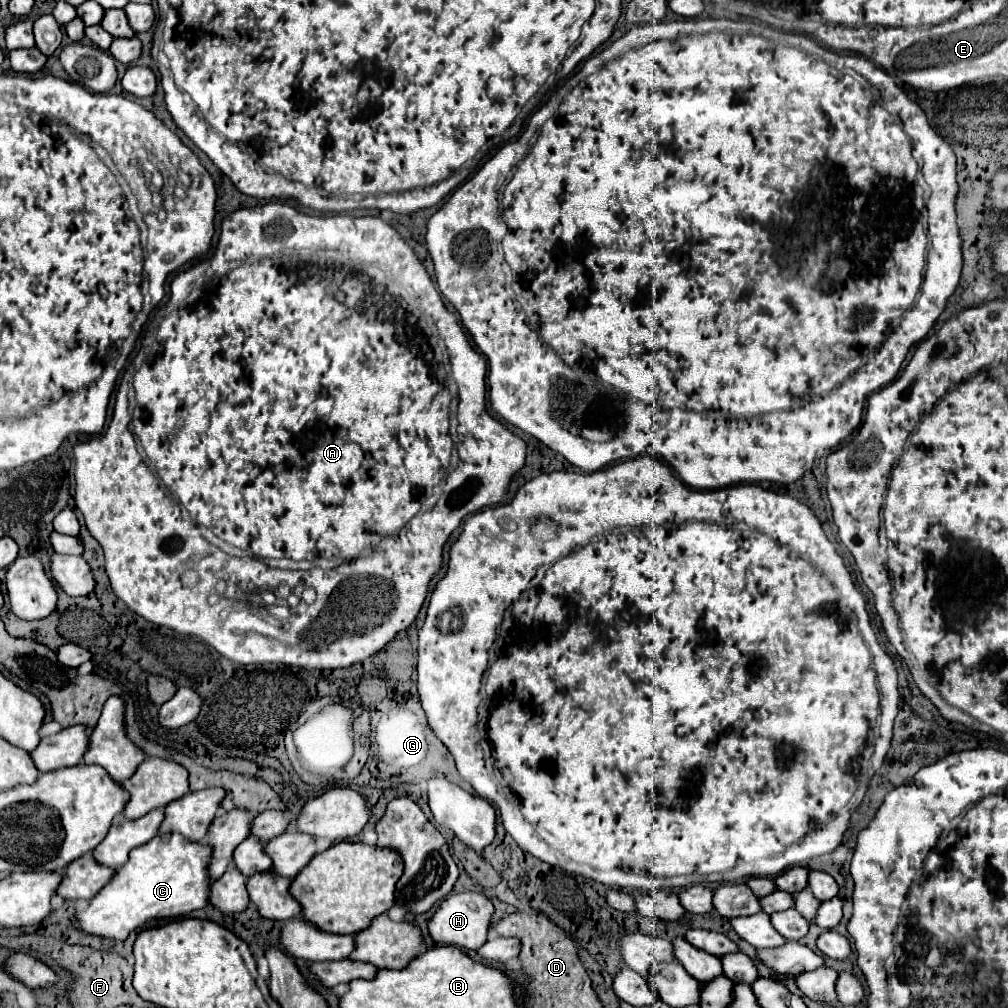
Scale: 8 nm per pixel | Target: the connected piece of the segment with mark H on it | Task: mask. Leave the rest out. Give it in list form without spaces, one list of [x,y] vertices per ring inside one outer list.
[[[478,892],[452,894],[446,900],[442,900],[438,912],[428,922],[430,938],[438,944],[458,946],[458,948],[466,948],[466,950],[478,950],[486,942],[486,932],[490,926],[492,912],[494,912],[494,908],[484,894],[478,894]]]

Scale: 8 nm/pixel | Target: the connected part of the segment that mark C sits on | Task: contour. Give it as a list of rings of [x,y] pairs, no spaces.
[[[164,834],[152,838],[146,848],[148,854],[142,854],[142,846],[134,848],[128,862],[116,870],[112,880],[90,900],[84,910],[76,912],[76,930],[88,936],[126,940],[134,930],[152,928],[160,920],[182,918],[208,904],[208,864],[212,852],[208,844],[188,842],[176,834]]]

